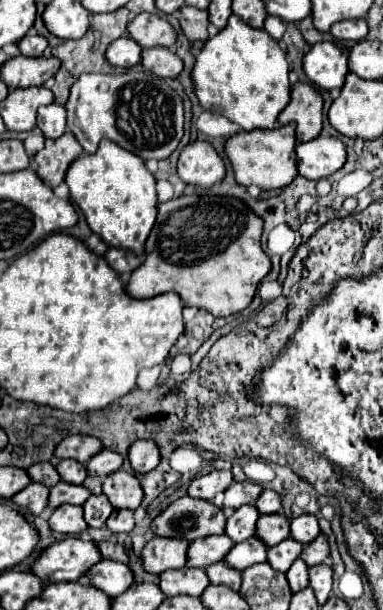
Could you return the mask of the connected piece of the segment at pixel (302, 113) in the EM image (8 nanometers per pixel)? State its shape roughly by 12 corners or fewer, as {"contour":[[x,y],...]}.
{"contour":[[297,82],[277,124],[297,122],[297,140],[321,134],[323,98]]}

